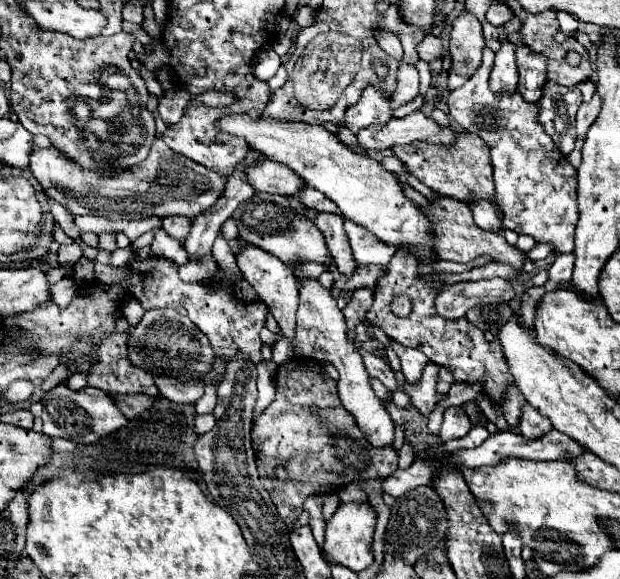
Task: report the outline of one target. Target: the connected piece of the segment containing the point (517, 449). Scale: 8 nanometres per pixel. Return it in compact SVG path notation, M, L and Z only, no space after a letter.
M553 429L549 431L547 435L539 437L539 439L525 439L523 435L515 435L515 433L495 433L495 435L489 435L487 441L483 441L479 447L475 449L461 449L461 451L455 451L453 453L453 459L451 463L453 465L465 465L465 467L483 467L483 465L497 465L501 459L507 459L507 457L519 457L519 459L531 459L531 461L573 461L575 457L579 457L583 453L583 447L573 441L571 437L563 435L561 431Z

